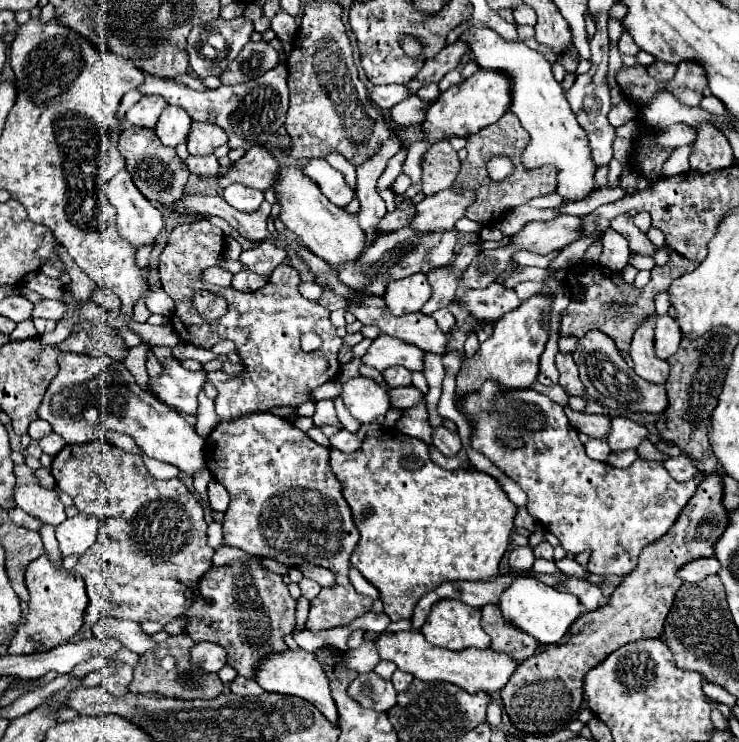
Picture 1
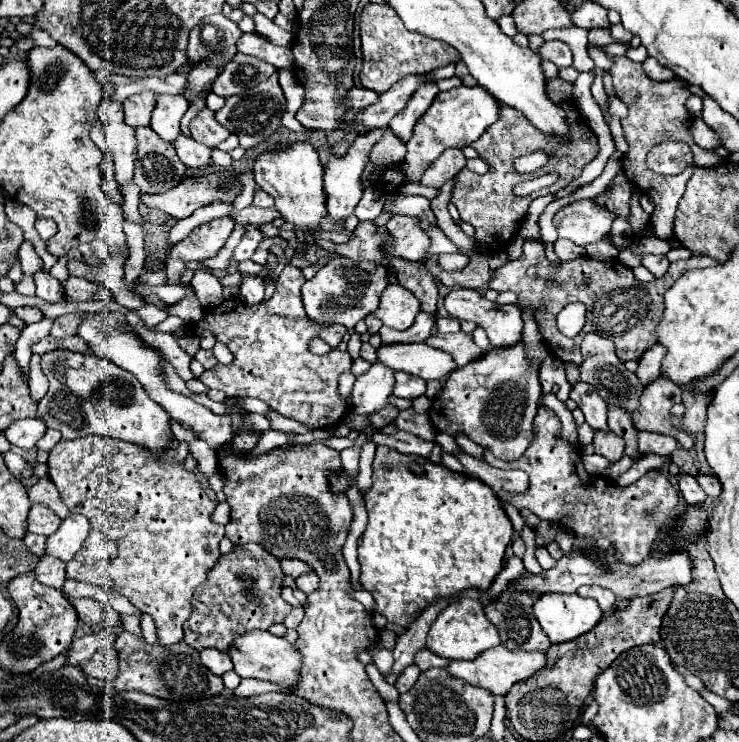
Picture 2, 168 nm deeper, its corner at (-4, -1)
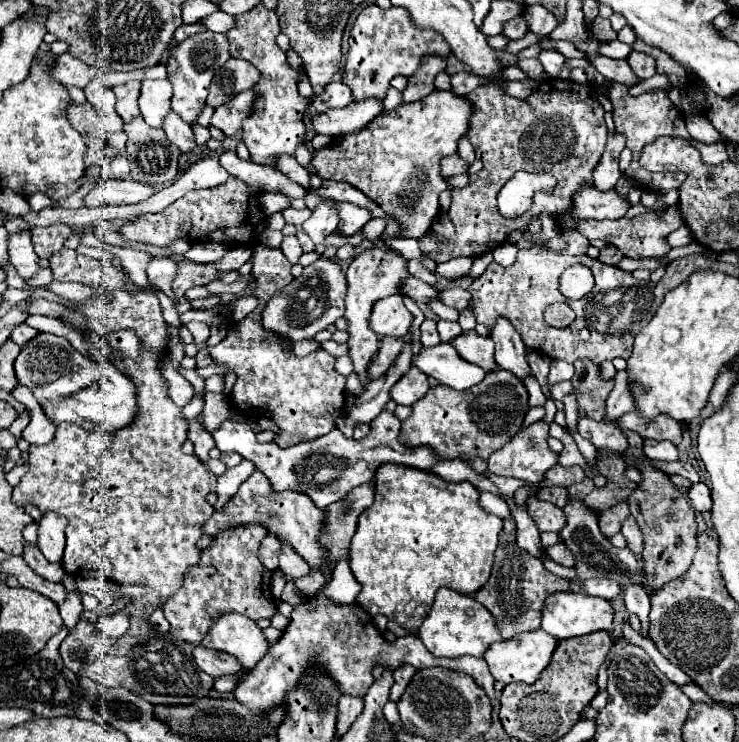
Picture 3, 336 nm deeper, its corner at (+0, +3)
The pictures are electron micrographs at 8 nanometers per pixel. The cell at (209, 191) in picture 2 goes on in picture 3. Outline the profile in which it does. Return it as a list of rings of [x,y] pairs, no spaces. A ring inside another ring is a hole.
[[[131,178],[107,180],[85,196],[85,206],[97,208],[105,204],[137,204],[139,200],[147,200],[151,194],[155,194],[155,190],[155,186],[139,184]]]

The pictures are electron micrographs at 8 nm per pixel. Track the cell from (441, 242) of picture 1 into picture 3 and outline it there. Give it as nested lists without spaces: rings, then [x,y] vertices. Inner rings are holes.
[[[319,258],[311,266],[305,266],[305,270],[303,270],[303,274],[299,278],[295,278],[291,284],[287,284],[279,294],[275,294],[269,300],[267,308],[263,310],[263,326],[267,330],[271,330],[271,332],[287,336],[291,342],[311,340],[319,332],[323,332],[331,324],[335,324],[337,318],[343,318],[343,300],[345,300],[345,294],[347,294],[347,280],[345,280],[345,272],[343,272],[341,264],[337,260],[333,260],[333,258]]]

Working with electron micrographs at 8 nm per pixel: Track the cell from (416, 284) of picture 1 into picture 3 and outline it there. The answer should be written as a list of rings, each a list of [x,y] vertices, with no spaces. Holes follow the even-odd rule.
[[[393,294],[373,304],[369,326],[379,336],[405,336],[413,324],[413,314],[405,308],[403,296]]]

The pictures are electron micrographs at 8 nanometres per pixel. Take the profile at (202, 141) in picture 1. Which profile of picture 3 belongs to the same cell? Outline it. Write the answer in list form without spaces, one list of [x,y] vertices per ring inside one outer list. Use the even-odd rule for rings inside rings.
[[[203,32],[197,36],[191,36],[189,40],[177,44],[171,48],[171,56],[167,60],[167,70],[169,70],[169,82],[173,84],[173,100],[171,108],[185,120],[187,124],[197,124],[201,110],[205,108],[209,84],[213,80],[213,70],[215,66],[223,66],[231,58],[229,54],[229,44],[225,34],[215,34],[215,32]]]

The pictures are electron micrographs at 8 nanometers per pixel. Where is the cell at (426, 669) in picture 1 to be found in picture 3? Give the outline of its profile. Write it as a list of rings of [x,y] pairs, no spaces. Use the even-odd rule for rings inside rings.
[[[535,630],[535,632],[523,632],[523,634],[519,634],[519,638],[513,638],[513,640],[503,640],[503,642],[491,644],[483,658],[495,680],[505,682],[505,684],[509,684],[509,682],[531,684],[547,668],[555,646],[557,646],[557,640],[551,634],[547,634],[543,630]]]

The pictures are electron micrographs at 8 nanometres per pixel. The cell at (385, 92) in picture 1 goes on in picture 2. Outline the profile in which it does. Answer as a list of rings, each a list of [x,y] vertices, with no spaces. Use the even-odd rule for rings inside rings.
[[[353,86],[341,102],[343,102],[343,106],[345,106],[345,108],[349,108],[349,110],[363,110],[363,108],[367,108],[367,106],[375,104],[375,100],[377,100],[377,98],[379,98],[379,94],[377,94],[377,92],[371,92],[371,90],[355,88],[355,86]]]

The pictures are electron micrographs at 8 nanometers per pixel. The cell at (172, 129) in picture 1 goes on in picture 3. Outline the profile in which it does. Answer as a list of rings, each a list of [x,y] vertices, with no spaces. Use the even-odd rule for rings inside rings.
[[[143,80],[139,110],[145,122],[153,128],[163,128],[167,112],[171,112],[171,82],[169,80]]]

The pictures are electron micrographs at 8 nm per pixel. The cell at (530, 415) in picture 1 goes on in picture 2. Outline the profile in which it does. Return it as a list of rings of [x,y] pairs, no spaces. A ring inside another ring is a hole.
[[[539,406],[539,412],[533,420],[533,440],[521,460],[505,462],[491,456],[491,452],[485,452],[487,464],[501,470],[519,468],[527,472],[531,482],[525,494],[499,492],[499,498],[517,508],[529,508],[541,520],[567,526],[577,536],[591,536],[591,540],[609,538],[619,560],[625,564],[639,564],[649,556],[659,528],[667,520],[669,510],[673,510],[677,504],[675,488],[671,486],[669,478],[657,470],[649,470],[643,478],[627,488],[619,488],[601,476],[595,478],[587,474],[579,450],[559,438],[559,428],[559,418],[547,406]]]

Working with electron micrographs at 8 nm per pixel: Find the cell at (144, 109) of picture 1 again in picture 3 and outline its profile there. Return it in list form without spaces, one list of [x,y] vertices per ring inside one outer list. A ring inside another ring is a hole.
[[[127,82],[127,84],[115,86],[113,92],[117,96],[115,110],[125,122],[131,122],[135,116],[139,116],[139,104],[137,104],[137,100],[139,100],[139,82]]]

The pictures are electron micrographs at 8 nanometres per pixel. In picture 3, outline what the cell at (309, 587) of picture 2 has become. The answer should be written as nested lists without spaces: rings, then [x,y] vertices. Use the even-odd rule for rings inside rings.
[[[283,544],[281,548],[281,556],[279,556],[279,570],[283,570],[287,576],[291,576],[293,580],[303,578],[309,574],[309,566],[305,564],[303,558],[299,558],[299,554],[295,556],[295,552]]]

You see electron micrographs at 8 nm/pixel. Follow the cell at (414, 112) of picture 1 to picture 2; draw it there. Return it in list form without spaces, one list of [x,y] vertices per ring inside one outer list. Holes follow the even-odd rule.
[[[375,130],[375,132],[371,132],[371,136],[365,136],[365,140],[355,140],[353,146],[349,148],[347,156],[329,158],[329,164],[325,166],[325,198],[327,198],[325,206],[327,206],[329,222],[347,220],[353,214],[357,202],[361,200],[361,172],[363,172],[365,164],[369,162],[369,152],[371,152],[373,144],[379,138],[381,138],[381,130]]]

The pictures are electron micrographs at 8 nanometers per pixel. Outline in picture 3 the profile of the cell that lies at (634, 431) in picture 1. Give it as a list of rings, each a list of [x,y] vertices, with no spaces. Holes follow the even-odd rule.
[[[643,440],[643,452],[651,460],[661,460],[661,462],[677,460],[677,446],[667,440],[663,440],[663,442],[661,440]]]

